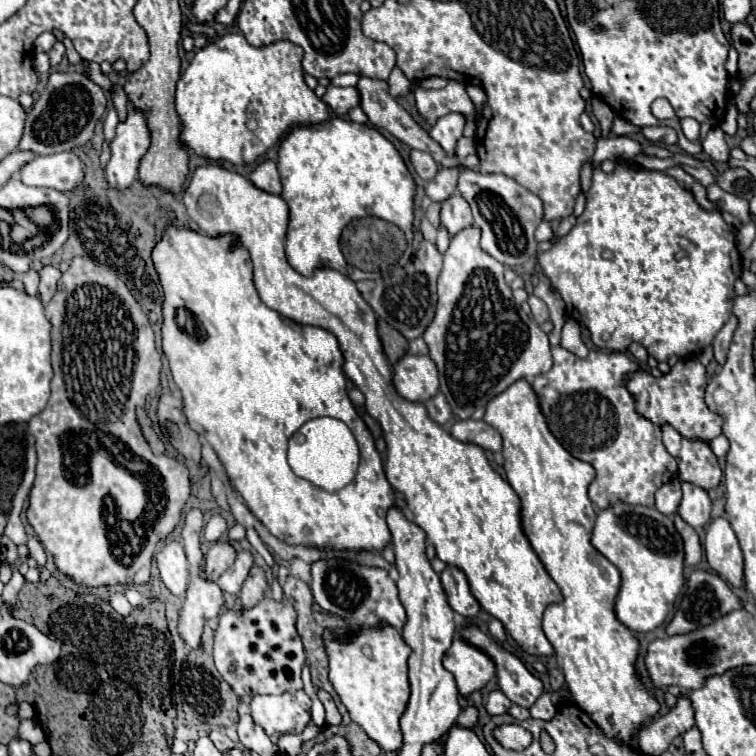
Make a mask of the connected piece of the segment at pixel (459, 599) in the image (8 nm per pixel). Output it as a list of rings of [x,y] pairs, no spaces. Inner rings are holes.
[[[446,566],[446,570],[442,572],[442,586],[444,592],[448,596],[448,602],[452,606],[454,612],[462,614],[464,618],[472,618],[480,612],[480,604],[478,600],[472,596],[468,580],[464,576],[464,572],[456,566]]]

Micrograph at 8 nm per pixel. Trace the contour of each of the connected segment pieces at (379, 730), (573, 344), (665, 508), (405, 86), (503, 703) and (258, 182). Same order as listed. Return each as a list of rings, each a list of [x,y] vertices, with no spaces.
[[[392,626],[360,628],[348,640],[334,640],[332,634],[326,632],[324,640],[330,660],[330,682],[346,706],[352,722],[356,722],[382,750],[398,752],[402,748],[400,718],[410,696],[408,644]]]
[[[566,320],[564,328],[562,328],[562,342],[560,344],[576,356],[586,356],[586,346],[580,338],[580,324],[576,320]]]
[[[674,478],[672,482],[664,484],[658,492],[656,492],[656,508],[666,514],[666,516],[674,516],[678,506],[680,506],[680,500],[682,500],[682,492],[680,492],[680,480]]]
[[[398,66],[392,70],[392,74],[388,78],[388,86],[390,86],[390,94],[396,96],[396,98],[412,92],[412,80],[408,80]]]
[[[500,690],[490,692],[488,702],[486,702],[486,710],[488,710],[492,716],[504,714],[508,708],[510,708],[510,700],[508,700]]]
[[[272,160],[262,162],[260,166],[256,166],[256,170],[250,176],[252,184],[264,192],[270,194],[280,194],[282,192],[282,184],[280,184],[280,176],[278,176],[278,168]]]

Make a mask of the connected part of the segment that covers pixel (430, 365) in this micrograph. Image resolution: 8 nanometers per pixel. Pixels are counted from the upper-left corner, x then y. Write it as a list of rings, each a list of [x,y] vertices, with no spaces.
[[[406,354],[394,366],[394,386],[410,402],[426,402],[438,394],[438,370],[430,356]]]

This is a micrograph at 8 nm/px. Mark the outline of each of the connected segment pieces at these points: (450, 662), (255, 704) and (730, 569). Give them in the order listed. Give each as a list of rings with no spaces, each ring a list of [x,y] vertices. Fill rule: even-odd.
[[[458,636],[444,656],[444,668],[454,674],[460,694],[484,688],[496,670],[494,660],[486,652]]]
[[[304,690],[284,692],[278,696],[256,696],[250,702],[252,718],[268,736],[302,732],[310,722],[312,700]]]
[[[726,516],[710,522],[704,550],[710,568],[734,588],[744,588],[744,558],[736,534]]]

